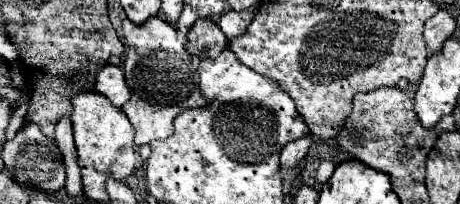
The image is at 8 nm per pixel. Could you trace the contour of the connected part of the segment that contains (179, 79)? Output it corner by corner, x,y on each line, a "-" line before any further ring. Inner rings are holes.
156,16
142,26
124,20
122,32
128,46
126,60
122,66
124,66
126,86
130,88
132,96
130,102
126,102
120,110
128,116
128,120
136,130
134,144
142,146
172,134
172,120
186,108
208,104
208,98
200,92
198,72
196,66
192,66
192,56
178,40
178,32
172,24

